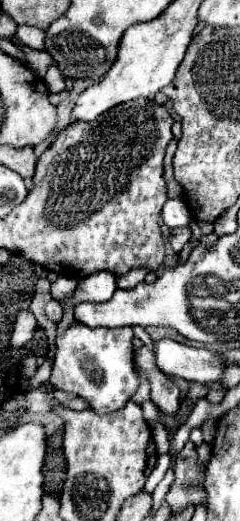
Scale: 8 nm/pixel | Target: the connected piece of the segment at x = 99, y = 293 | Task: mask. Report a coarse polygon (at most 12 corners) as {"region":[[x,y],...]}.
{"region":[[99,271],[79,283],[71,303],[109,301],[115,275]]}

